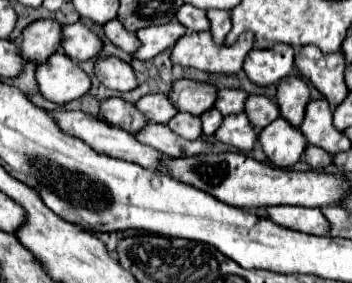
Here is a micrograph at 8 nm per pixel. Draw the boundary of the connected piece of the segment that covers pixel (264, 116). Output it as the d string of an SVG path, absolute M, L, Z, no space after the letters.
M250 96L246 100L246 116L250 120L250 124L256 130L266 128L270 122L274 122L280 114L278 114L278 104L268 98L268 96Z

